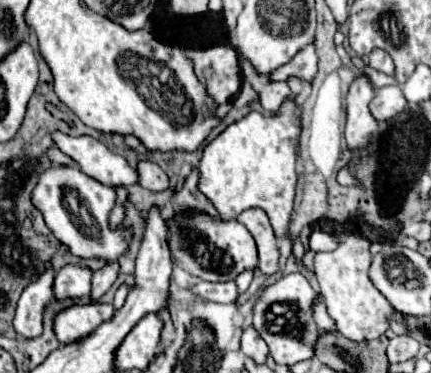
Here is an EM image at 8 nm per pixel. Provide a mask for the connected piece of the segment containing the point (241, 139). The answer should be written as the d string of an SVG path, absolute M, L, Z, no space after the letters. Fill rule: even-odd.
M285 102L279 114L263 116L249 112L241 122L229 126L203 150L199 162L199 190L219 212L221 220L235 220L243 210L261 208L269 214L277 238L291 238L295 258L301 258L305 248L299 238L289 234L293 198L295 198L295 148L301 128L295 124L295 102Z

